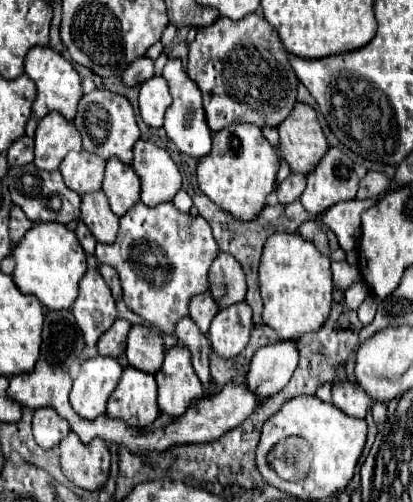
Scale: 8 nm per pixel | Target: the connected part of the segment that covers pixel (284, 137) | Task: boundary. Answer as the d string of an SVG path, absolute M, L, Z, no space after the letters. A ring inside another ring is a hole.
M297 103L291 115L277 127L281 137L281 157L289 163L293 173L311 171L327 153L327 139L317 121L317 113L307 103Z

